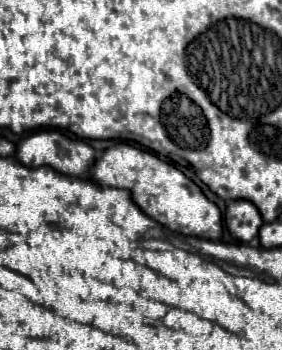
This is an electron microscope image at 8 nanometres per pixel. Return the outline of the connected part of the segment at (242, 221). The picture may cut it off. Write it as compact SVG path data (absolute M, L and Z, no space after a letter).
M246 199L230 201L230 205L226 207L224 219L226 219L228 231L242 243L248 243L252 237L256 237L262 227L262 217L258 209L254 207L254 203Z

